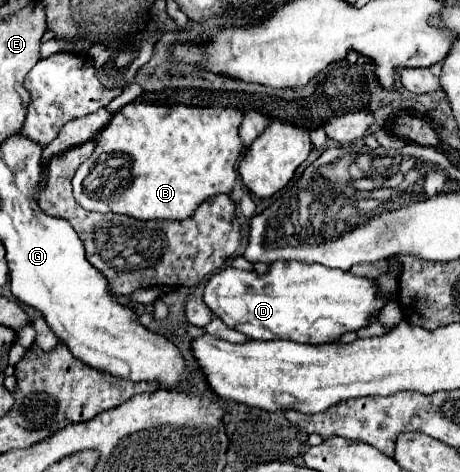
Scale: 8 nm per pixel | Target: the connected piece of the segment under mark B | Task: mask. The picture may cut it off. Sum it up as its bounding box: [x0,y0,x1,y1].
[76,103,242,221]

